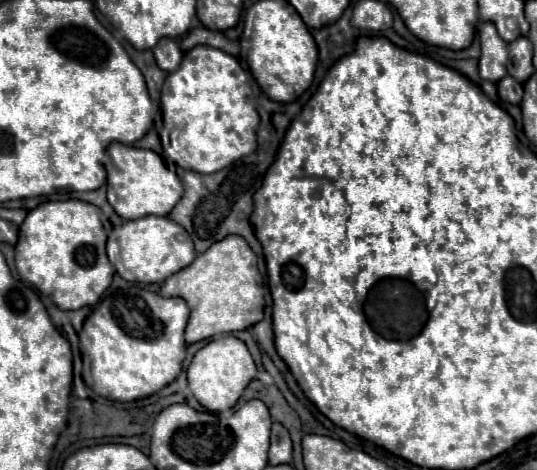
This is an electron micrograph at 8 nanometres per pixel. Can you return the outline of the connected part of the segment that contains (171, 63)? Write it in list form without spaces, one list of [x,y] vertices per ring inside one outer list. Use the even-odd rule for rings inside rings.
[[[162,38],[156,48],[154,48],[154,58],[158,62],[158,66],[166,72],[174,72],[180,66],[182,60],[182,50],[178,46],[178,42],[170,40],[170,38]]]

